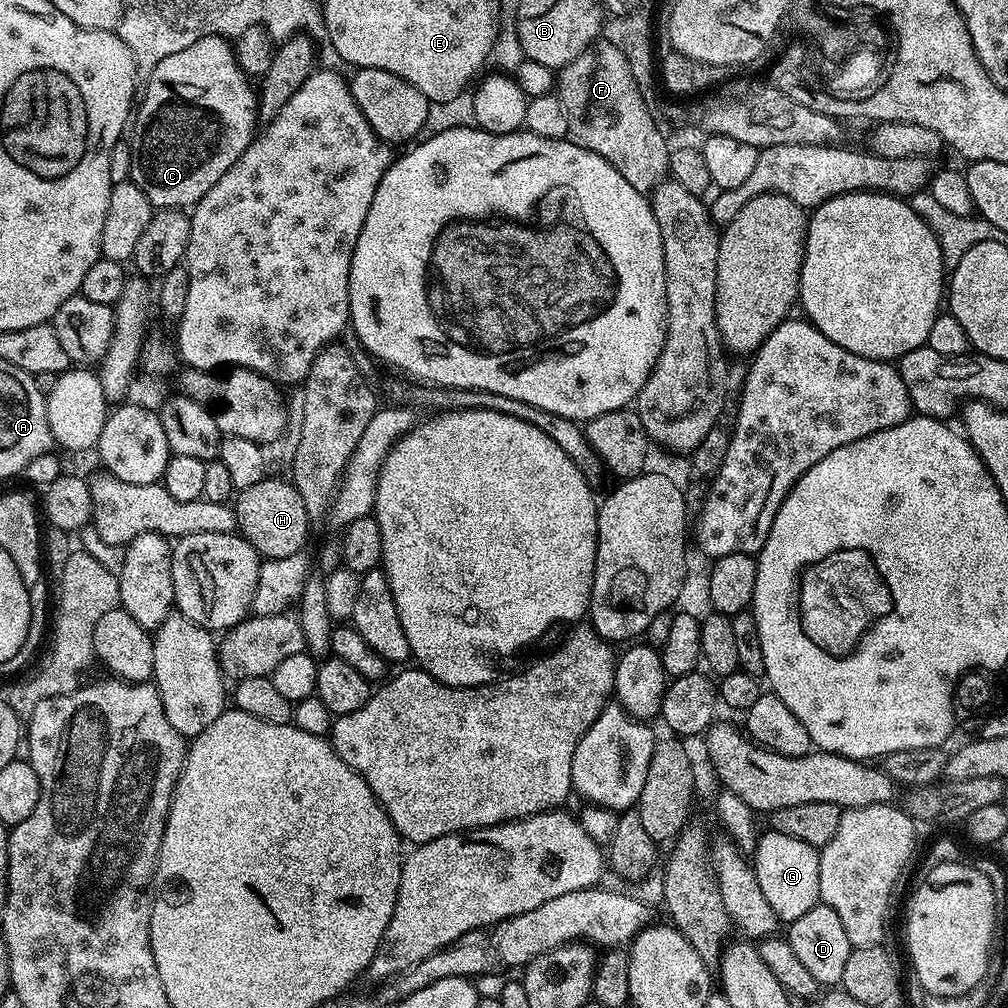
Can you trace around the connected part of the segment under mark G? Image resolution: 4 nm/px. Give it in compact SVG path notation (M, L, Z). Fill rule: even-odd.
M771 830L765 833L757 839L756 857L751 857L750 863L756 869L758 886L762 886L762 894L766 902L770 902L770 910L774 910L777 921L791 922L821 903L820 854L810 842L802 842L802 838L790 838Z

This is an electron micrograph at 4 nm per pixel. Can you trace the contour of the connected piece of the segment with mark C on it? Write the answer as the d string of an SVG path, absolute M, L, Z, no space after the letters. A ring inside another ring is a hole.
M222 36L198 38L194 46L186 46L186 50L178 50L178 54L162 58L162 62L158 62L158 66L154 66L147 76L148 85L145 88L143 85L130 128L130 179L144 191L153 209L188 210L251 146L258 128L258 92L250 77L238 66L233 45Z

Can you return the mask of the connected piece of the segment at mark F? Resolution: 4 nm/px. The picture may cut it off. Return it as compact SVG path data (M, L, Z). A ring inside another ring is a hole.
M597 42L578 54L578 58L559 69L554 95L566 110L567 139L606 158L634 190L651 193L665 177L670 144L664 141L661 125L654 122L634 74L630 74L630 62L626 62L626 54L618 46Z

